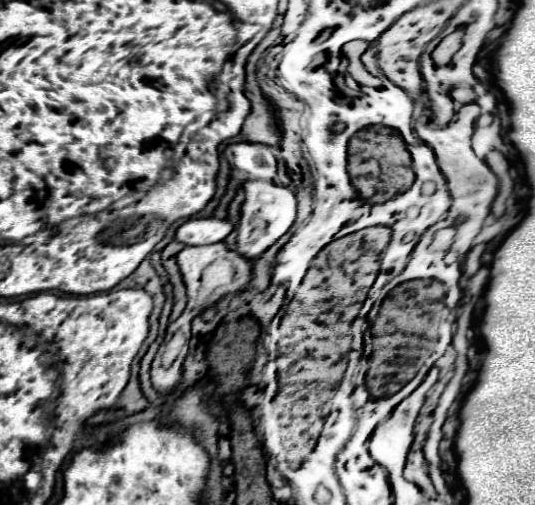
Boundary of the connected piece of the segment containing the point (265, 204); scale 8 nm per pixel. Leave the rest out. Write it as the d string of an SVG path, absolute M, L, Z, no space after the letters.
M247 179L243 183L245 189L245 201L241 205L241 219L237 225L237 253L245 257L255 257L263 251L267 251L281 235L289 231L289 227L295 221L295 211L297 211L297 199L295 193L287 187L267 183L267 181L257 181L257 179Z

